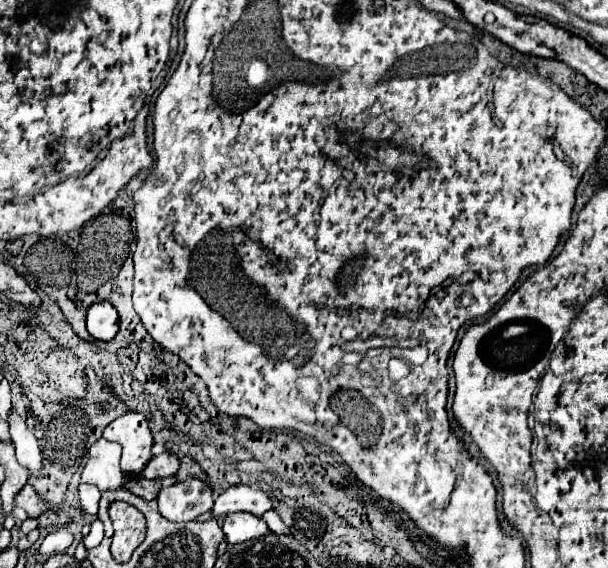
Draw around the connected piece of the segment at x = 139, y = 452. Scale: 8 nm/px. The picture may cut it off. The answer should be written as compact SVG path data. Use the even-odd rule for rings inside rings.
M127 412L113 420L105 430L103 438L121 444L121 470L129 474L141 472L141 468L151 458L151 446L153 436L149 430L149 424L143 414L139 412Z

